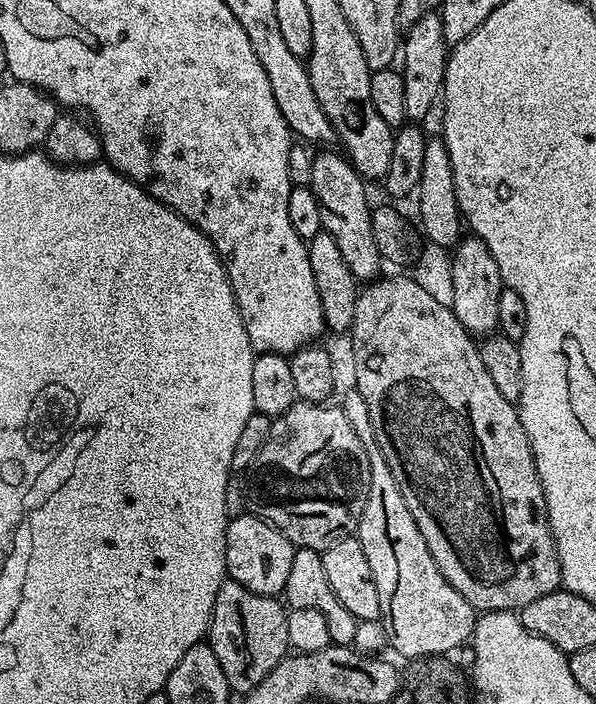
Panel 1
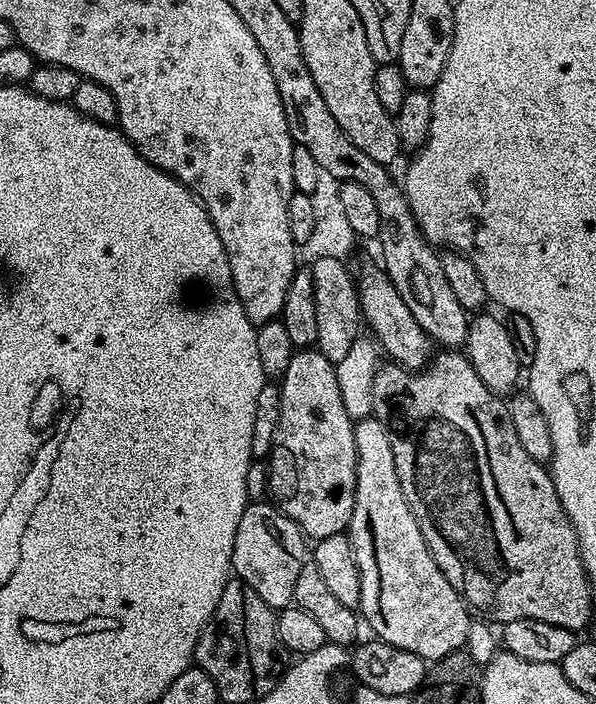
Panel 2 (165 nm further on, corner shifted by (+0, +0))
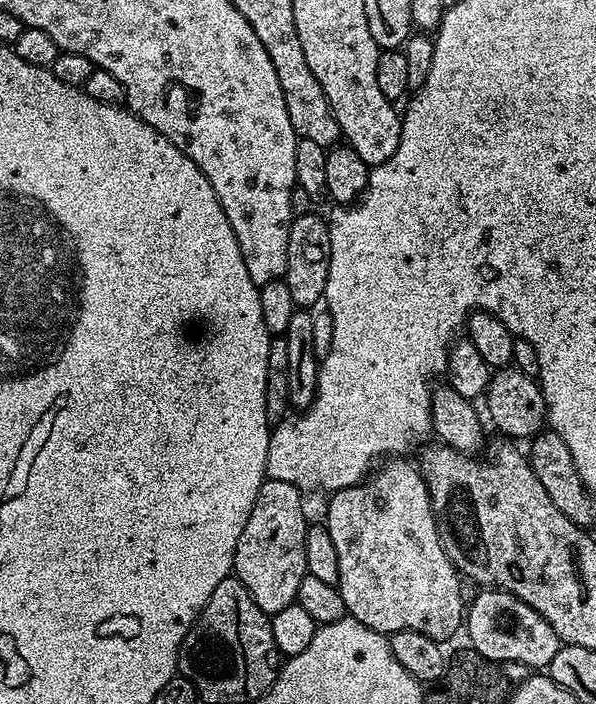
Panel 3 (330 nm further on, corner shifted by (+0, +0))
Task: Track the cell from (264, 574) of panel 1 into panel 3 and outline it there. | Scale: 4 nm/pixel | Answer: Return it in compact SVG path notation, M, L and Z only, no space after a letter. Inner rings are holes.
M265 479L246 518L246 530L242 530L242 538L238 538L234 575L246 586L256 605L269 614L295 604L298 585L308 575L304 539L310 524L304 521L304 500L300 492L301 489L290 482Z

